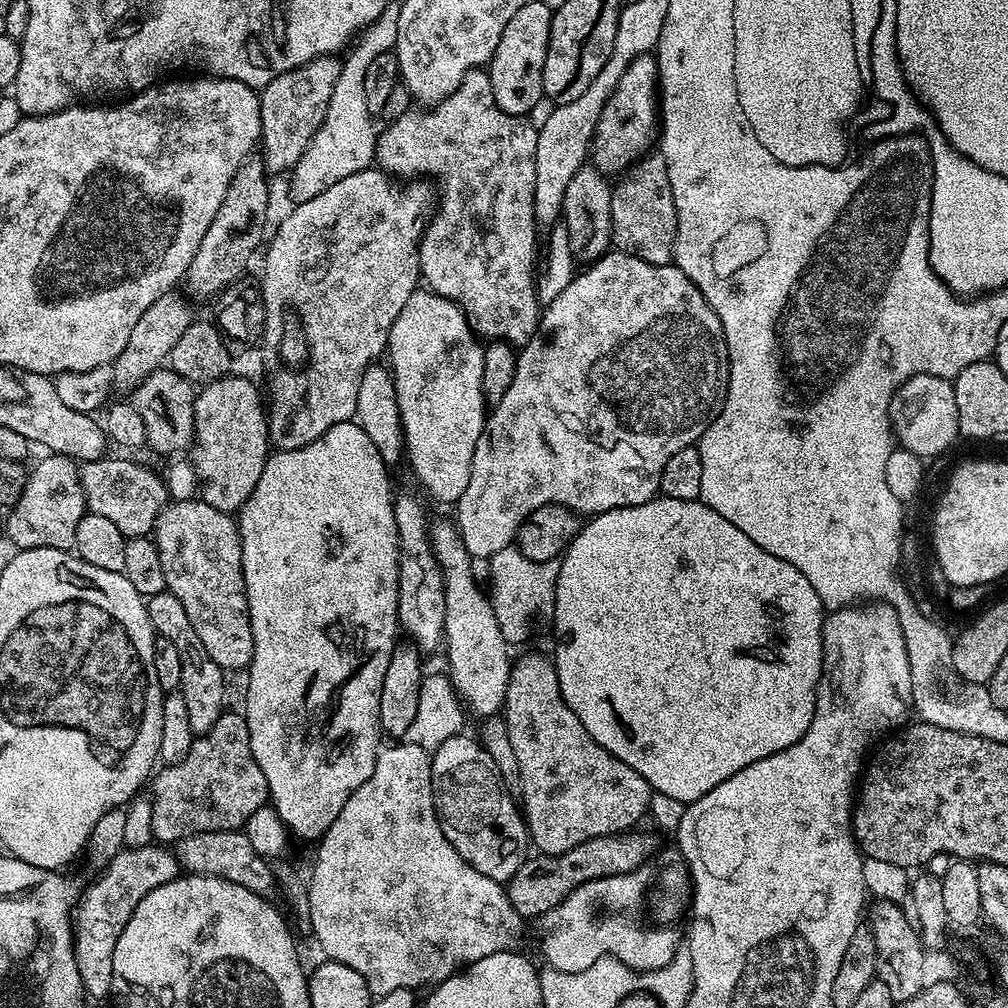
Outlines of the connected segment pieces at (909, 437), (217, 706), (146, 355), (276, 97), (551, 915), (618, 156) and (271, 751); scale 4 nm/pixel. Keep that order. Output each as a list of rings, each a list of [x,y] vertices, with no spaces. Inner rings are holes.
[[[918,374],[899,388],[886,410],[892,419],[892,436],[901,449],[921,458],[940,456],[960,436],[958,402],[954,402],[953,381],[942,376]]]
[[[165,590],[147,597],[148,617],[152,623],[157,636],[170,638],[178,650],[180,661],[182,661],[182,682],[179,692],[182,698],[186,698],[186,711],[190,718],[190,730],[193,734],[207,734],[218,722],[218,718],[226,710],[224,704],[224,678],[226,672],[206,654],[206,649],[202,646],[201,639],[198,638],[197,631],[190,626],[190,621],[186,618],[185,607],[178,598],[171,592]]]
[[[171,291],[156,299],[150,310],[146,310],[146,314],[138,318],[134,330],[130,330],[130,342],[122,346],[122,354],[118,354],[118,358],[111,363],[112,386],[117,393],[131,394],[146,377],[161,367],[167,361],[170,350],[174,350],[178,338],[182,338],[186,326],[192,324],[194,313],[184,308],[185,297],[176,295],[175,291]]]
[[[335,55],[320,56],[317,60],[306,62],[301,68],[274,78],[265,88],[259,89],[260,138],[264,148],[262,159],[269,173],[291,173],[302,158],[326,118],[340,67],[341,61]]]
[[[651,867],[635,868],[621,876],[610,878],[594,878],[594,882],[582,882],[554,910],[550,910],[542,918],[544,924],[544,964],[563,972],[581,972],[586,966],[594,966],[598,958],[614,956],[628,968],[637,972],[652,972],[655,968],[665,968],[674,958],[682,936],[675,932],[672,926],[656,926],[651,928],[644,924],[640,915],[646,912],[646,901],[654,884],[654,872]]]
[[[652,54],[634,58],[626,67],[625,73],[619,79],[617,88],[605,102],[597,126],[593,130],[590,143],[590,160],[599,172],[605,174],[619,174],[625,172],[631,164],[641,160],[653,151],[658,140],[658,73],[656,71],[656,57]]]
[[[352,420],[346,422],[338,422],[338,426],[330,426],[330,430],[326,430],[326,434],[322,434],[322,438],[314,438],[314,442],[310,442],[306,446],[302,446],[298,450],[286,450],[285,452],[276,450],[269,455],[266,466],[262,470],[262,478],[258,478],[258,486],[254,486],[254,494],[250,494],[246,498],[244,505],[241,506],[238,513],[238,525],[241,536],[241,560],[242,570],[244,571],[245,594],[248,599],[248,612],[250,618],[250,629],[253,630],[253,658],[249,662],[246,669],[248,675],[248,689],[244,692],[244,708],[242,707],[242,715],[246,726],[250,730],[250,750],[254,750],[254,758],[258,762],[258,766],[262,766],[262,774],[266,774],[266,782],[268,783],[268,800],[272,809],[277,812],[278,818],[284,823],[288,832],[293,837],[296,836],[300,840],[319,841],[321,836],[326,834],[326,830],[330,830],[330,826],[334,826],[334,818],[338,818],[338,814],[342,814],[342,806],[346,806],[346,802],[350,798],[350,794],[354,794],[354,790],[358,790],[358,786],[362,786],[362,782],[366,782],[366,778],[370,778],[370,774],[374,774],[374,762],[376,761],[376,753],[378,745],[376,743],[382,740],[380,731],[380,719],[378,718],[378,706],[380,705],[380,695],[382,694],[382,678],[386,678],[386,666],[390,666],[390,654],[395,650],[398,637],[398,578],[400,577],[400,547],[398,546],[398,526],[394,522],[394,491],[392,492],[392,484],[388,481],[389,465],[385,464],[382,454],[378,454],[378,450],[374,446],[374,442],[370,442],[370,437],[366,434],[366,430],[362,430],[362,426],[358,426]]]

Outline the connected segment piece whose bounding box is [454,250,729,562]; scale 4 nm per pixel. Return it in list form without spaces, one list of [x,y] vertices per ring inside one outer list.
[[[615,250],[605,252],[599,260],[589,263],[585,268],[588,268],[585,272],[584,269],[577,271],[570,286],[566,286],[566,290],[562,290],[562,294],[558,294],[558,298],[554,298],[554,302],[543,309],[542,328],[545,333],[548,331],[548,341],[543,344],[543,339],[537,338],[519,349],[514,382],[510,382],[510,390],[502,394],[502,402],[495,404],[487,413],[478,446],[474,446],[470,483],[462,493],[462,498],[454,505],[454,523],[462,534],[462,542],[466,542],[466,550],[477,561],[487,561],[498,554],[498,550],[509,547],[515,541],[520,523],[538,506],[561,504],[581,517],[591,518],[599,512],[638,506],[653,499],[659,493],[660,475],[662,470],[666,470],[666,462],[670,462],[678,450],[693,447],[724,409],[729,385],[725,332],[718,314],[714,314],[696,283],[675,263],[651,264]]]

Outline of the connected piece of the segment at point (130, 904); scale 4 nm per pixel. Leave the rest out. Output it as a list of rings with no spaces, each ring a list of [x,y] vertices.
[[[151,842],[141,848],[127,848],[111,860],[99,873],[100,876],[89,888],[85,887],[78,897],[72,914],[72,945],[74,958],[78,962],[78,974],[89,997],[100,1000],[112,992],[111,955],[130,914],[150,894],[166,882],[181,875],[180,863],[171,847]]]

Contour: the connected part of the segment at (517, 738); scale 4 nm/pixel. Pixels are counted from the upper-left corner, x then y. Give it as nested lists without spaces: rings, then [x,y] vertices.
[[[528,652],[519,661],[513,663],[512,673],[508,679],[508,689],[504,695],[504,707],[502,709],[502,719],[504,725],[508,727],[510,734],[510,746],[514,746],[514,755],[518,758],[518,774],[520,775],[519,795],[524,795],[524,804],[522,800],[522,815],[524,823],[528,826],[528,839],[531,847],[537,853],[546,856],[561,856],[566,854],[566,850],[574,850],[574,846],[582,846],[582,842],[590,842],[590,838],[602,838],[603,836],[615,836],[623,834],[629,830],[635,829],[636,824],[643,816],[649,815],[651,806],[652,787],[646,782],[646,778],[642,778],[642,774],[638,774],[638,770],[634,770],[630,766],[626,766],[626,762],[622,762],[618,758],[614,758],[614,754],[610,754],[610,750],[606,750],[602,746],[598,746],[598,742],[594,742],[594,738],[590,738],[590,734],[586,730],[586,726],[582,726],[582,722],[578,722],[578,714],[574,714],[574,710],[570,710],[566,706],[566,702],[562,698],[562,690],[558,686],[558,674],[556,673],[555,663],[551,659],[548,660],[544,656],[539,656],[536,652]]]

